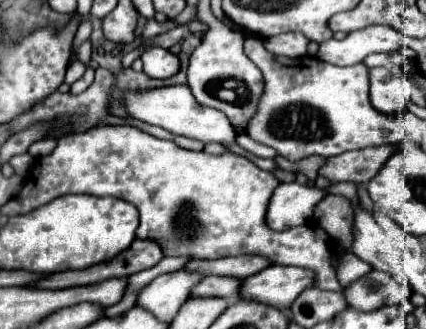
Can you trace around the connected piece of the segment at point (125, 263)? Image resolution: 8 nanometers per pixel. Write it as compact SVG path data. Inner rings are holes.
M134 239L132 245L126 251L118 253L112 261L106 261L106 263L100 263L100 265L94 265L94 267L82 269L82 271L52 273L52 275L38 279L38 283L30 283L28 287L68 289L68 287L76 287L76 285L98 283L98 281L112 279L112 277L130 277L138 271L154 267L162 257L164 257L162 249L154 241Z

